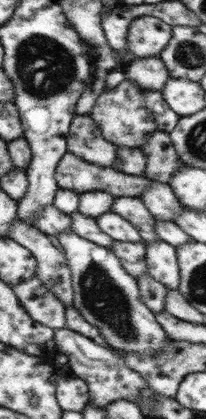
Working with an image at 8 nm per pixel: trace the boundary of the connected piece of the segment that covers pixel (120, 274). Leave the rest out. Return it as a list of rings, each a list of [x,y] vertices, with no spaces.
[[[73,232],[58,233],[57,237],[71,271],[73,306],[90,325],[101,331],[100,341],[104,345],[134,354],[154,355],[170,342],[174,343],[141,300],[137,279],[122,267],[111,248],[84,240]]]

